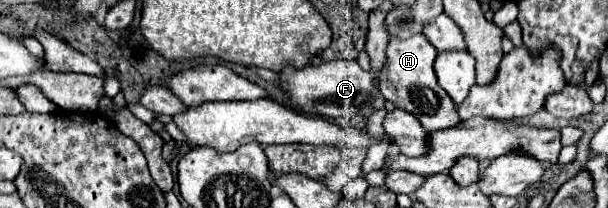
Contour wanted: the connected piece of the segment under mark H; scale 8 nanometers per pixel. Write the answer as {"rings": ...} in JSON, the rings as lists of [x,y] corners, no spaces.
{"rings":[[[425,35],[409,37],[407,41],[389,41],[387,47],[387,65],[381,71],[379,91],[381,95],[391,101],[395,107],[407,109],[413,113],[427,131],[439,131],[455,127],[461,119],[457,115],[457,105],[447,95],[445,89],[439,87],[433,61],[437,57],[437,49],[427,41]]]}

